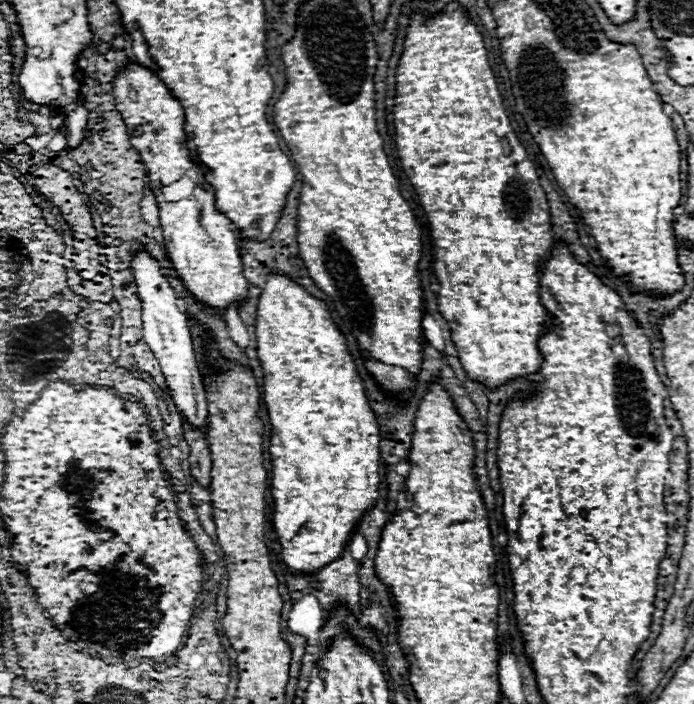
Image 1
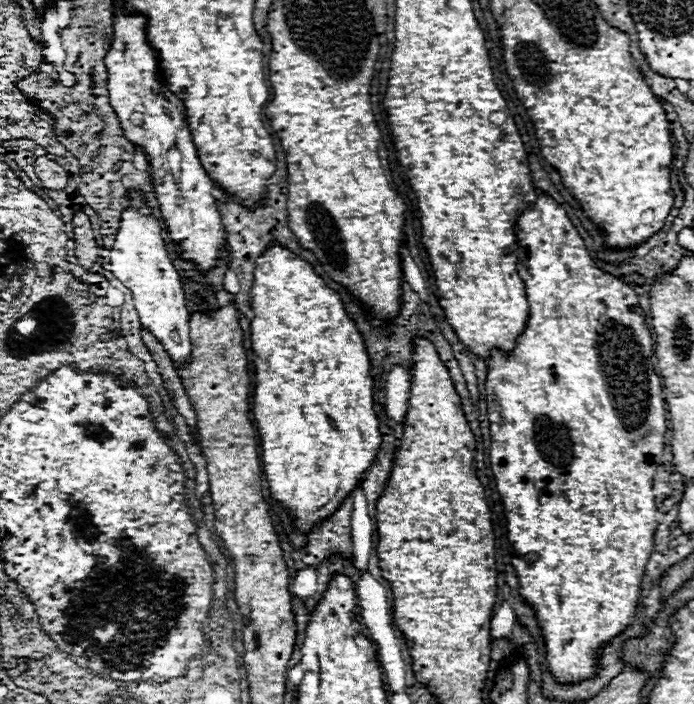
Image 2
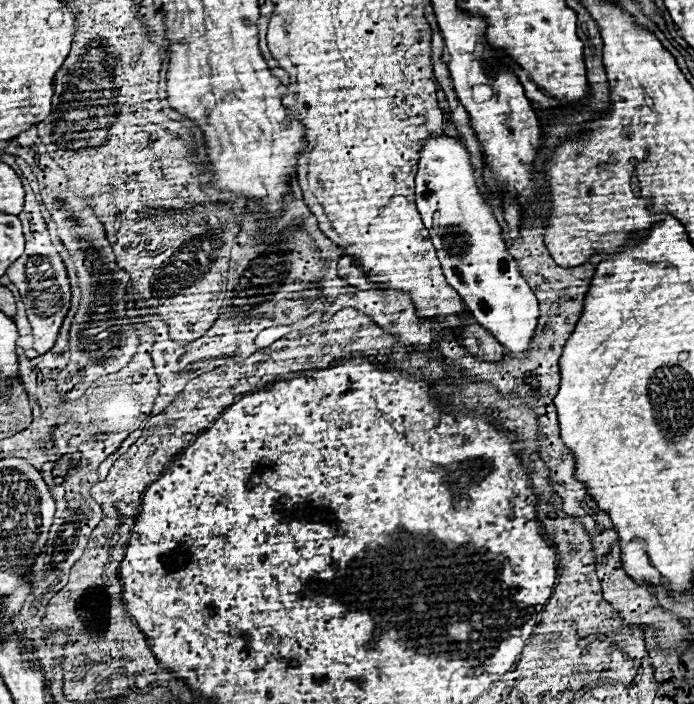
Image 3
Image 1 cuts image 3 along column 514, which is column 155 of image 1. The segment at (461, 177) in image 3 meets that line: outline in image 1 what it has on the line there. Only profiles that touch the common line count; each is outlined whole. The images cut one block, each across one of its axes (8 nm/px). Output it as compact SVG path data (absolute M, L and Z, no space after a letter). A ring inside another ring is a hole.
M140 252L134 256L132 264L132 274L138 286L138 298L142 302L142 324L144 324L144 340L158 358L162 366L162 374L166 376L168 390L172 394L172 400L178 408L178 412L198 430L206 432L208 430L208 400L206 400L206 390L202 384L202 376L198 370L198 362L194 356L194 346L192 346L192 336L188 330L188 320L186 314L178 310L176 306L176 292L174 288L166 282L166 278L160 274L160 266L156 260L152 260L146 252Z

